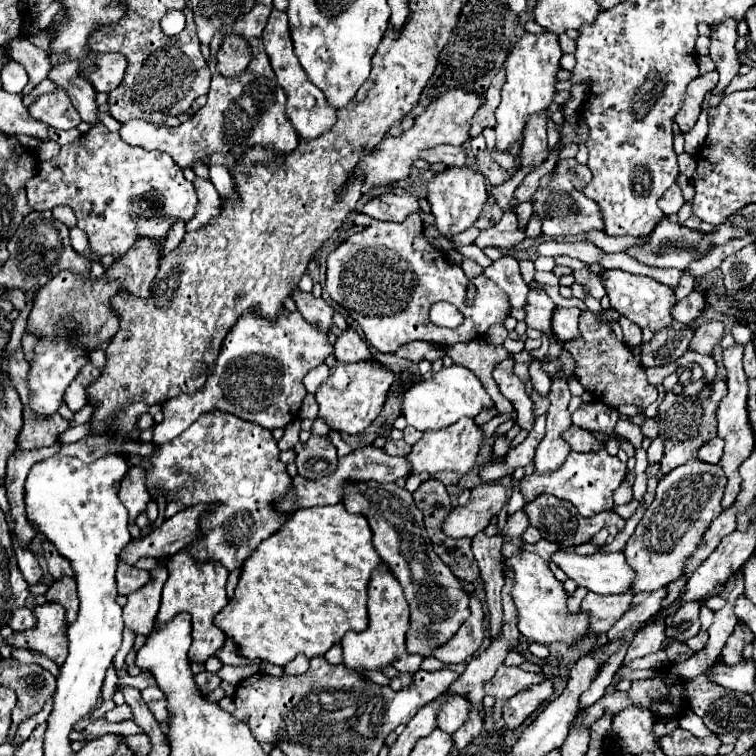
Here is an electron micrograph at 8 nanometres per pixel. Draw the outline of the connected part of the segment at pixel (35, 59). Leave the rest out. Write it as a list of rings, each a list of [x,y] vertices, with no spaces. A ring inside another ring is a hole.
[[[19,38],[17,42],[13,42],[13,44],[5,50],[5,54],[7,54],[11,60],[15,60],[15,62],[19,62],[19,64],[25,66],[29,81],[21,93],[24,95],[22,97],[28,95],[32,89],[46,79],[49,70],[51,70],[51,62],[49,62],[47,52],[41,48],[37,48],[37,46],[33,46],[33,44],[31,44],[29,40],[25,40],[25,38]]]

